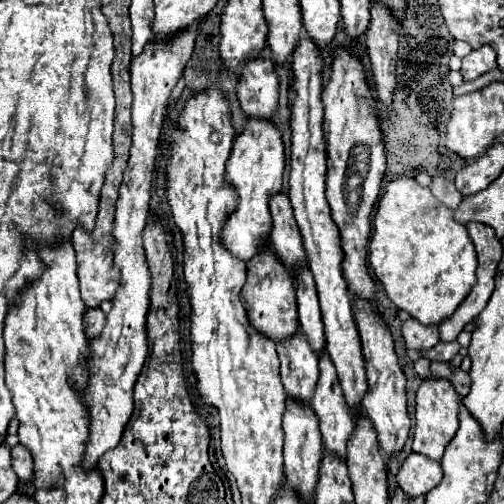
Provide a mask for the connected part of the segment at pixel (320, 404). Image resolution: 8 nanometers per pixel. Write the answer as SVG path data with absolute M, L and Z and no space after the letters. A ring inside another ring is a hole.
M326 349L322 351L318 367L320 367L320 377L314 391L314 401L310 403L320 421L324 447L336 451L340 457L346 457L346 443L354 431L354 421L350 417L350 411L346 409L342 387L338 383L334 363L330 361Z

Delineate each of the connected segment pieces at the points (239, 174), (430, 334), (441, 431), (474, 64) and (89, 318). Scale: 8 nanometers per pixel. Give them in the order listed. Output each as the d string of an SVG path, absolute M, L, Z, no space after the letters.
M248 119L244 131L236 137L230 159L226 163L226 181L238 191L240 201L238 209L226 219L226 227L222 233L224 247L238 259L252 259L260 243L270 237L272 217L268 209L268 201L274 193L282 189L282 173L284 173L284 143L282 133L270 119Z
M408 319L402 323L402 337L408 349L432 349L438 339L438 327L436 325L422 325L416 319Z
M444 379L422 381L418 395L416 395L416 415L414 415L416 427L414 427L412 451L426 455L434 461L440 461L446 445L458 431L458 411L460 411L460 397L448 381L444 381Z
M482 45L480 49L472 51L462 59L462 77L464 81L472 81L488 71L496 69L496 53L488 45Z
M88 309L86 311L86 337L98 337L102 327L106 323L106 315L102 313L102 309Z

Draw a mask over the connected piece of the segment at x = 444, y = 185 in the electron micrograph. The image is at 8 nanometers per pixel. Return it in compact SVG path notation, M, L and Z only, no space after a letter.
M432 177L430 191L432 191L432 195L434 195L440 203L444 203L444 205L450 207L450 209L456 209L458 203L462 201L462 195L460 195L458 189L454 187L454 183L452 183L452 181L446 181L444 177Z

